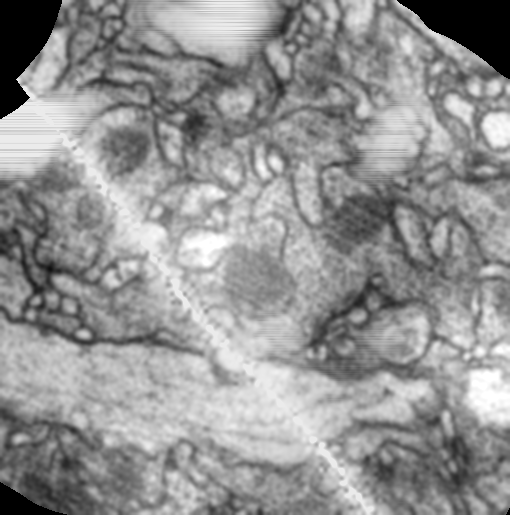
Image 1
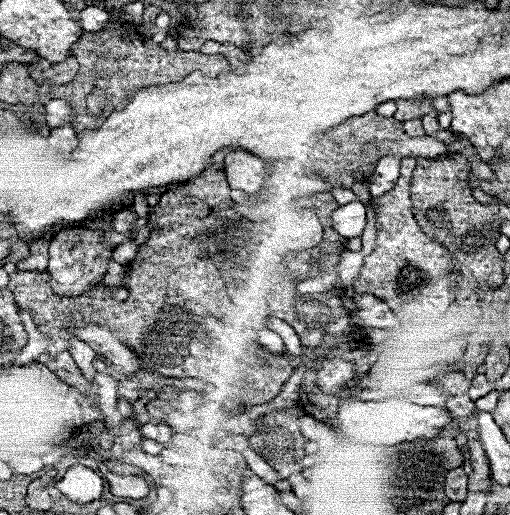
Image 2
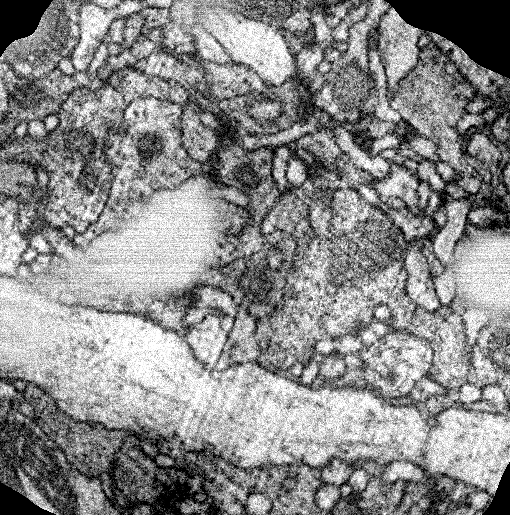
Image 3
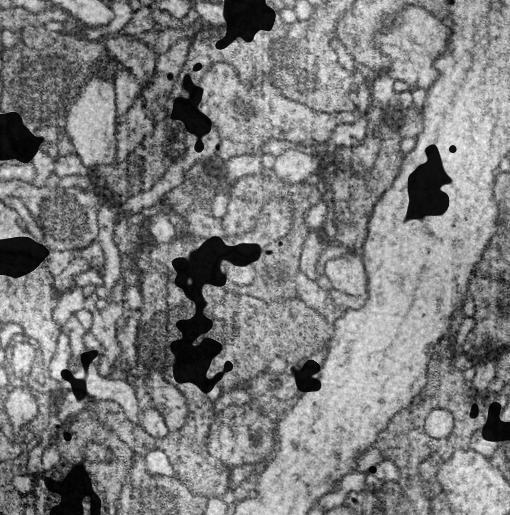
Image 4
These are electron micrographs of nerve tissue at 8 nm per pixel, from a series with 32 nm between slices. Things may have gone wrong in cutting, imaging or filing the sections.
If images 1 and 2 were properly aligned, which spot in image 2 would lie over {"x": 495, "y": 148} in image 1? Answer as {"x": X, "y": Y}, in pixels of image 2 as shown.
{"x": 76, "y": 466}

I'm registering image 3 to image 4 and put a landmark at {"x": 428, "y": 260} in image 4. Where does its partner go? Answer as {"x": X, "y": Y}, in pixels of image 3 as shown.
{"x": 142, "y": 390}

